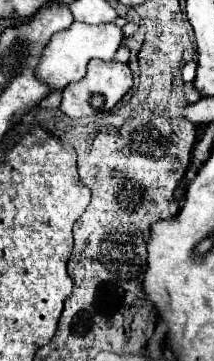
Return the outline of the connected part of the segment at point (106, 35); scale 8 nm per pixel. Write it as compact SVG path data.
M73 21L71 27L55 33L49 43L47 49L41 55L39 67L37 67L37 79L41 83L47 83L51 87L51 91L59 91L65 89L71 83L77 83L85 77L87 71L87 63L95 57L95 59L103 59L103 61L111 61L115 51L121 45L121 27L105 23L105 25L87 25L87 23L79 23Z

